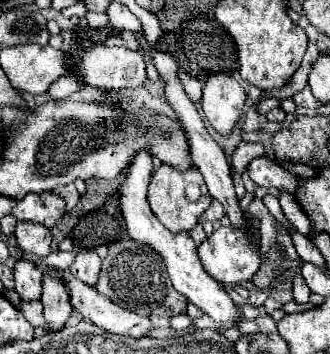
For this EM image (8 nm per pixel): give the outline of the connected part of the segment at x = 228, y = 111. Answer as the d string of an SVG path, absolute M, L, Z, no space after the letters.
M227 74L209 76L203 88L201 108L219 136L231 134L231 130L243 116L243 106L245 106L245 92L239 86L239 82L235 82Z

